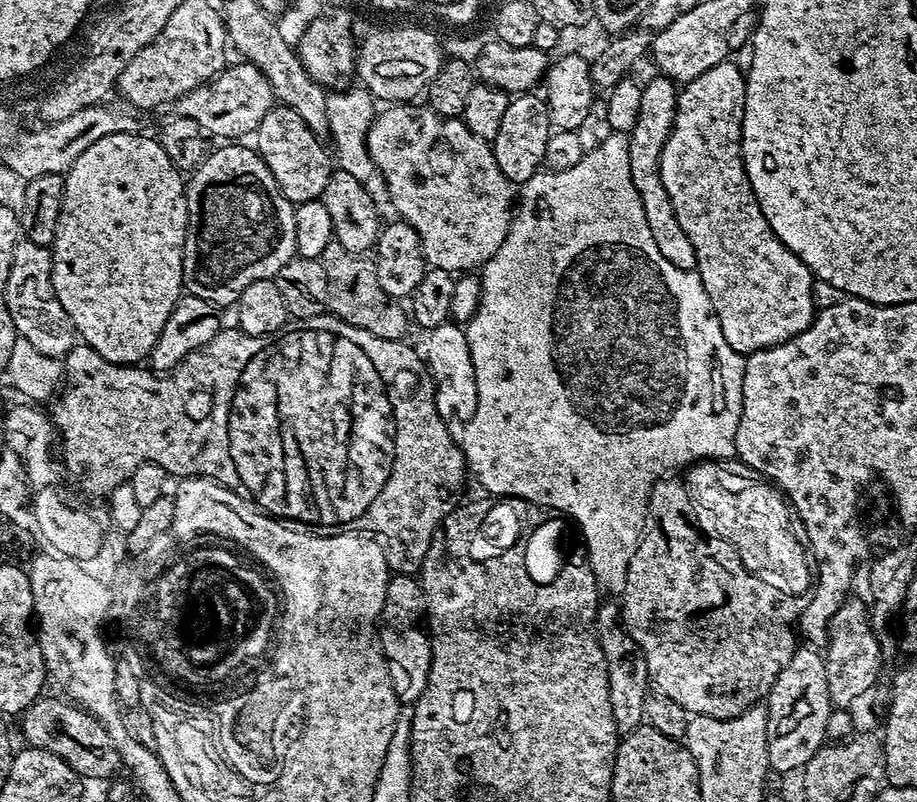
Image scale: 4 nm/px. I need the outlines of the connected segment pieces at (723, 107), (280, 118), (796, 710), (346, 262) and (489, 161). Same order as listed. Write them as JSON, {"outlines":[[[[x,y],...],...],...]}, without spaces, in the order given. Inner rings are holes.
{"outlines":[[[[725,62],[683,85],[676,98],[674,126],[662,150],[660,163],[662,186],[666,186],[666,194],[670,194],[674,214],[686,238],[690,238],[690,246],[694,246],[696,273],[710,298],[718,326],[722,326],[722,338],[741,354],[773,348],[775,344],[802,334],[802,330],[811,326],[818,311],[818,303],[812,297],[814,273],[811,267],[780,239],[772,224],[766,222],[764,209],[758,206],[758,198],[750,186],[746,161],[740,149],[745,79],[741,69],[739,72],[732,62]]],[[[273,106],[257,126],[254,139],[256,151],[266,162],[270,174],[274,174],[274,182],[278,182],[282,194],[292,205],[323,197],[326,182],[330,182],[330,174],[334,170],[334,160],[329,149],[327,152],[323,148],[322,140],[306,126],[301,115],[290,107]]],[[[808,646],[797,647],[786,662],[782,674],[774,682],[766,697],[766,750],[768,766],[773,773],[803,769],[810,758],[826,743],[826,718],[834,711],[827,690],[824,658],[819,651]]],[[[334,238],[326,250],[322,250],[319,259],[326,270],[326,286],[328,287],[328,312],[342,322],[354,326],[358,330],[366,330],[383,340],[403,341],[410,328],[410,316],[399,299],[393,298],[382,290],[378,282],[375,263],[363,255],[346,250]]],[[[400,102],[395,106],[385,107],[388,109],[386,109],[384,113],[381,111],[379,115],[375,117],[367,134],[369,154],[375,164],[375,171],[383,175],[386,183],[388,183],[389,198],[396,207],[399,219],[404,220],[410,226],[414,226],[414,230],[422,242],[424,259],[431,267],[441,268],[453,274],[468,272],[471,268],[476,268],[475,270],[483,269],[484,263],[490,258],[494,258],[494,254],[498,254],[498,246],[502,246],[502,242],[506,238],[506,234],[512,225],[514,215],[514,185],[512,181],[506,178],[506,174],[502,174],[502,170],[498,170],[498,162],[492,153],[491,143],[482,138],[478,138],[478,134],[471,132],[464,124],[463,119],[440,116],[433,108],[427,106],[415,108],[416,106],[417,105],[412,102]]]]}

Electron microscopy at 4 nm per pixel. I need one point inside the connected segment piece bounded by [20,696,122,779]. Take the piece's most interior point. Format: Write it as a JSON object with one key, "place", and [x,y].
{"place":[61,727]}

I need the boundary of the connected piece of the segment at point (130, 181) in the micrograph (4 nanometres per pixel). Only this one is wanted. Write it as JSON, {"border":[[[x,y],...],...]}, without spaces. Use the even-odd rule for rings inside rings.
{"border":[[[123,132],[110,134],[106,138],[98,138],[90,150],[86,150],[74,166],[64,176],[64,201],[60,211],[60,221],[56,227],[56,239],[52,241],[52,285],[56,291],[58,302],[62,302],[62,310],[76,327],[77,337],[83,343],[89,344],[102,358],[112,364],[121,366],[136,366],[147,361],[152,355],[152,348],[162,334],[162,326],[170,318],[174,306],[179,302],[184,287],[184,239],[188,233],[188,198],[186,195],[186,180],[179,168],[170,162],[166,150],[162,150],[159,139],[152,140],[145,134]]]}

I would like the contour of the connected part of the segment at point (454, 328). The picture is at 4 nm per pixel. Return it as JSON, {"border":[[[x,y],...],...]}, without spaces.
{"border":[[[449,320],[431,329],[427,336],[424,357],[432,376],[432,385],[435,386],[435,409],[447,424],[468,423],[477,410],[478,388],[467,331]]]}

